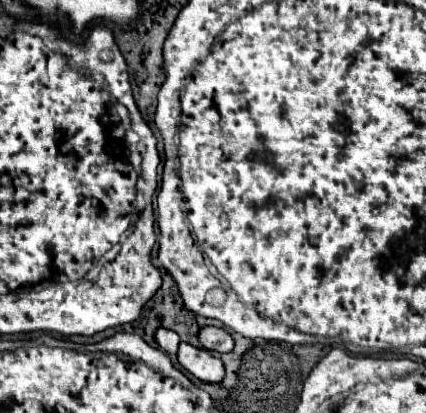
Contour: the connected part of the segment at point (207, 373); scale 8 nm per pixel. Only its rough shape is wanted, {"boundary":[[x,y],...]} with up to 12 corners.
{"boundary":[[180,342],[178,362],[202,382],[222,382],[218,356]]}

